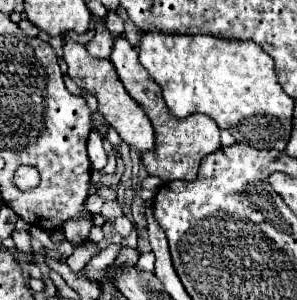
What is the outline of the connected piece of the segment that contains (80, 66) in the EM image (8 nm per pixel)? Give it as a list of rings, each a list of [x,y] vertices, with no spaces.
[[[69,36],[63,40],[63,50],[65,50],[63,60],[67,64],[67,74],[71,76],[71,80],[79,88],[91,92],[97,98],[99,112],[119,132],[121,140],[127,146],[135,148],[139,154],[153,152],[153,148],[155,148],[155,130],[153,130],[147,114],[143,112],[143,108],[123,88],[123,84],[121,84],[121,80],[119,80],[119,76],[117,76],[117,72],[115,72],[115,68],[111,64],[111,60],[93,60],[93,56],[89,56],[85,46],[73,42]]]

